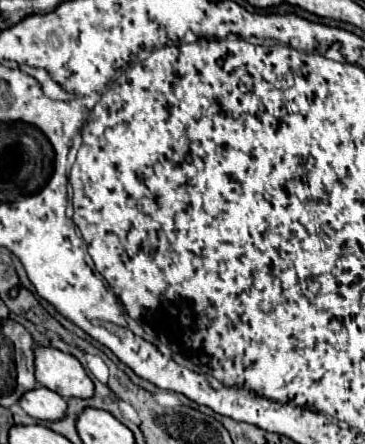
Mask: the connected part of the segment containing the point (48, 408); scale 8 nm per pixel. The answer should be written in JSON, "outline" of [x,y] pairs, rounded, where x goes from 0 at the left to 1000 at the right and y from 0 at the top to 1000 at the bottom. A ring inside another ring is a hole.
{"outline":[[[110,867],[93,885],[60,894],[55,917],[104,948],[164,948],[181,939],[186,908],[159,885],[137,885],[137,876],[115,876]]]}

